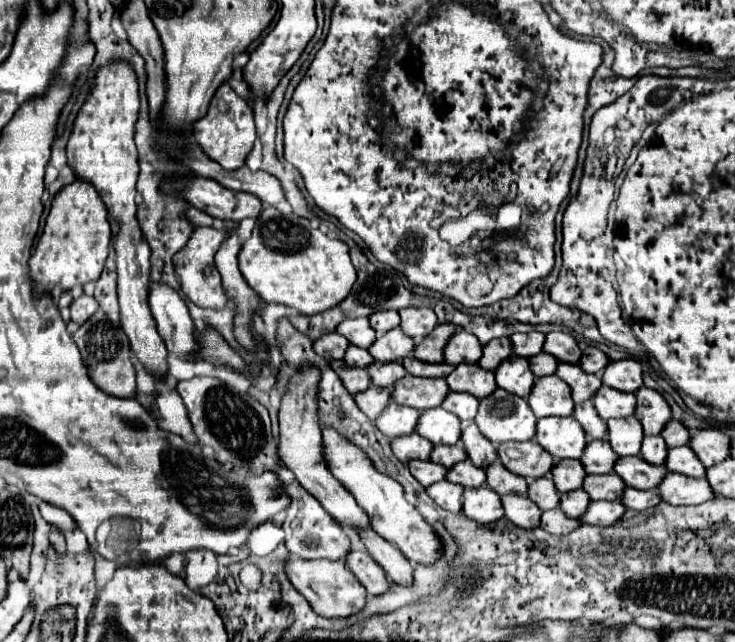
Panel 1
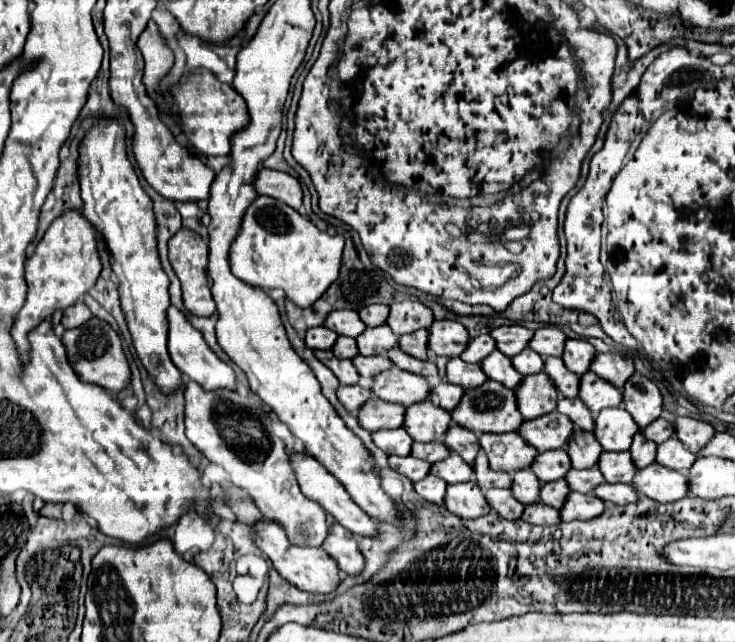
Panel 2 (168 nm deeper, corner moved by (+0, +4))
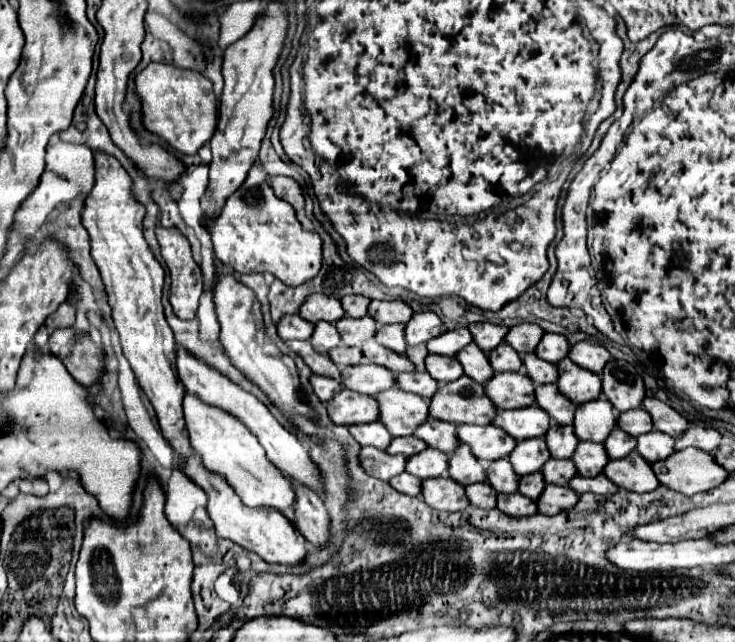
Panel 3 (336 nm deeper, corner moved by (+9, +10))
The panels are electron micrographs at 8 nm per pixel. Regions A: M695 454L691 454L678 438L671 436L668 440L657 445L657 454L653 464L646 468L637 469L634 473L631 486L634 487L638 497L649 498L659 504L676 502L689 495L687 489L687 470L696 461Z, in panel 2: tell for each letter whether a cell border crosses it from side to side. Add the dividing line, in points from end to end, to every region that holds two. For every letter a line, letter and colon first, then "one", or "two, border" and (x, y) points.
A: two, border (654, 461), (670, 468), (685, 474)

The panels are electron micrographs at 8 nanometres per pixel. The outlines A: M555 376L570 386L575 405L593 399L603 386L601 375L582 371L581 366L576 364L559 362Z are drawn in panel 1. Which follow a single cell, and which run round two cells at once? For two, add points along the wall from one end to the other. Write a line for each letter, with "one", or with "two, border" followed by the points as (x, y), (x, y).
A: one

